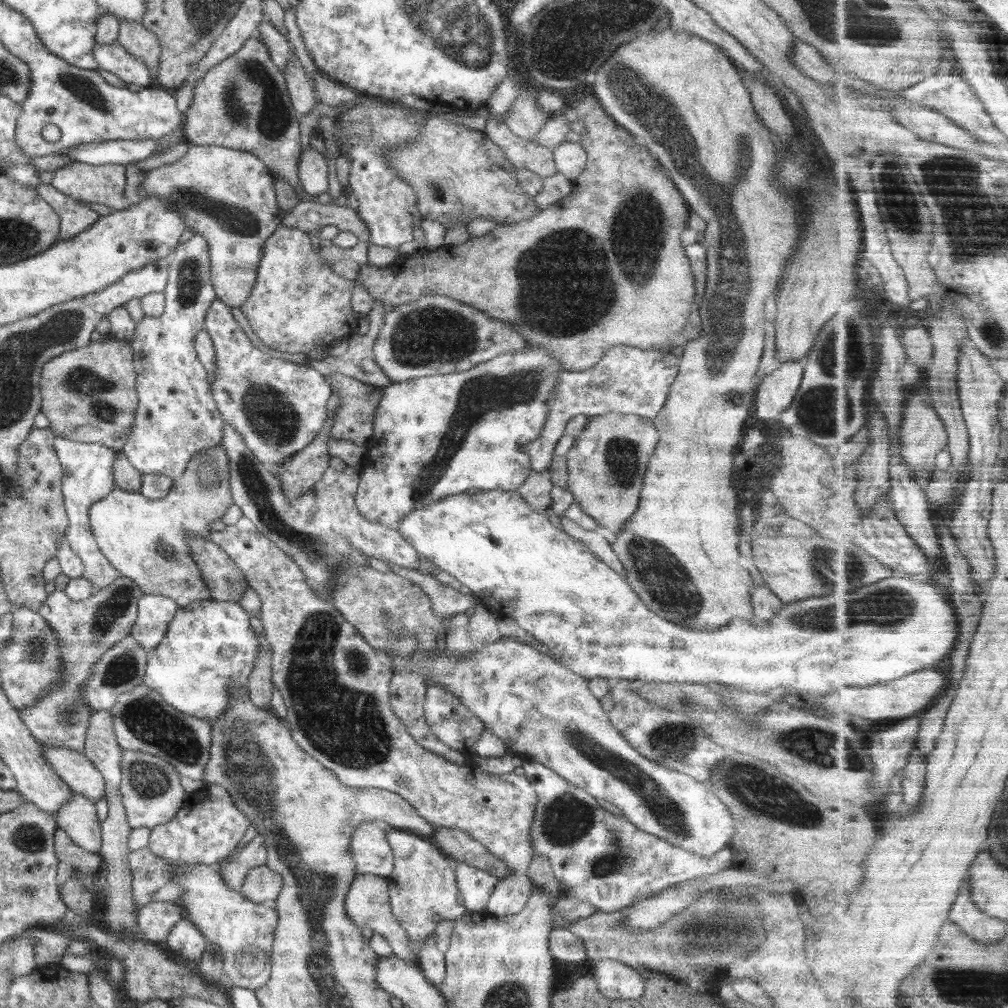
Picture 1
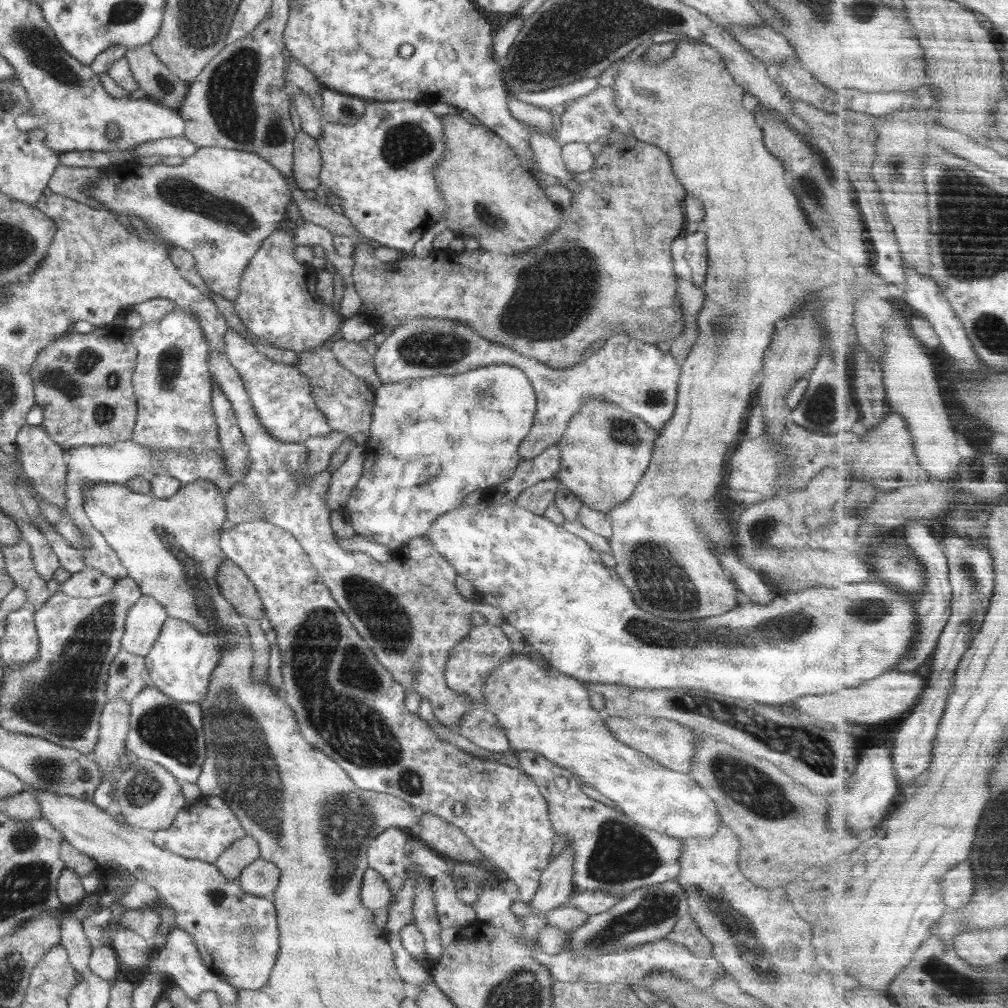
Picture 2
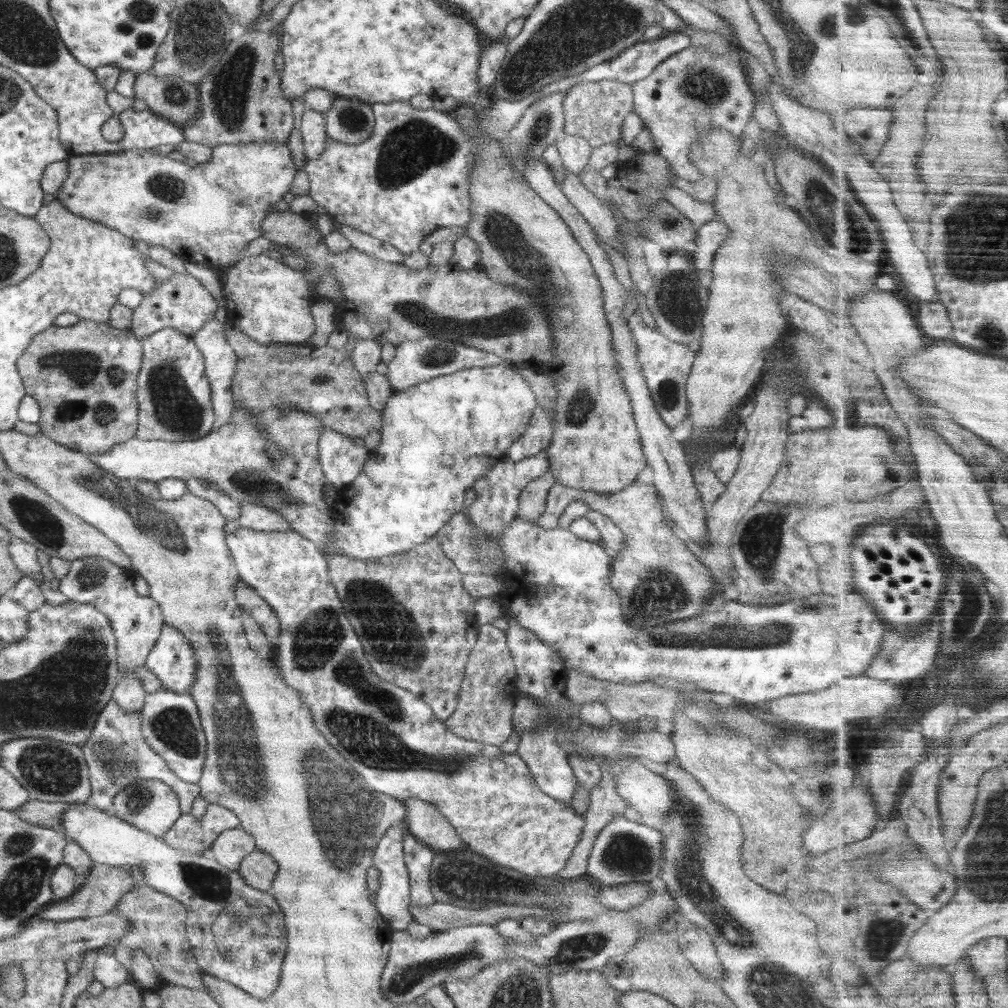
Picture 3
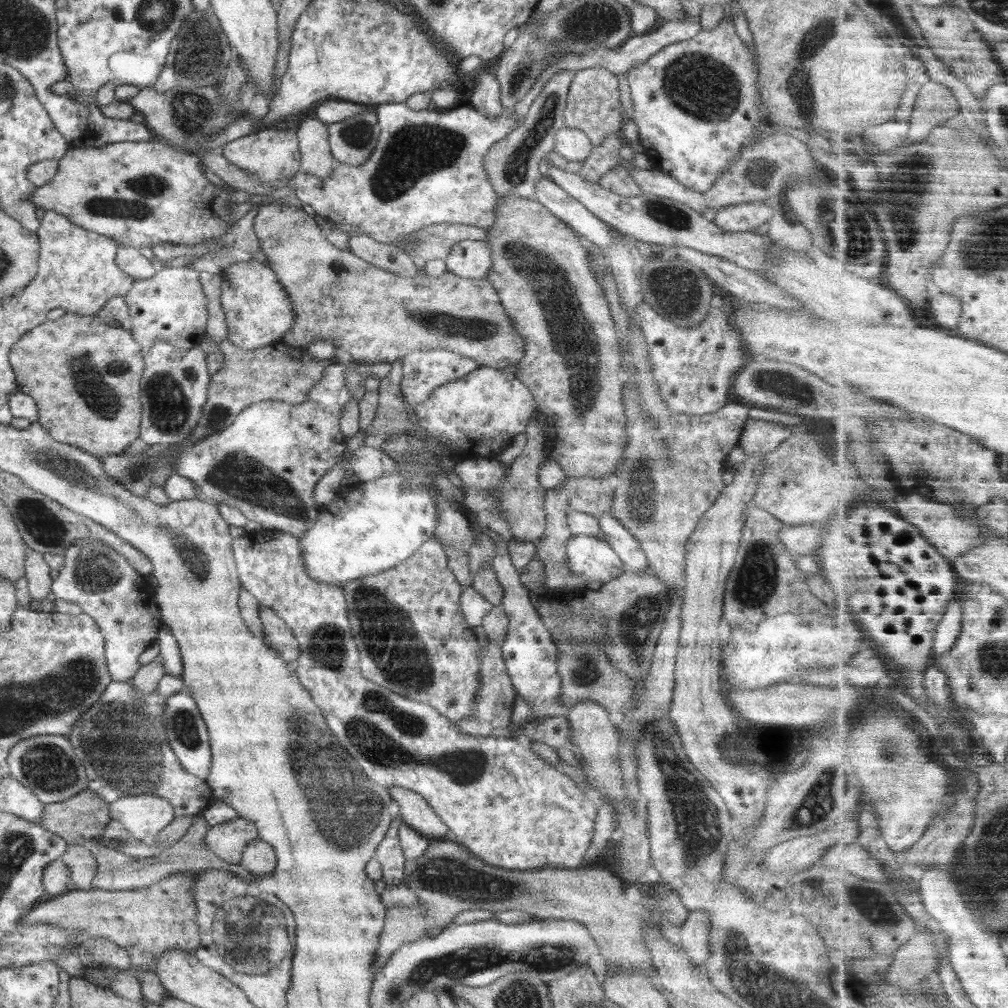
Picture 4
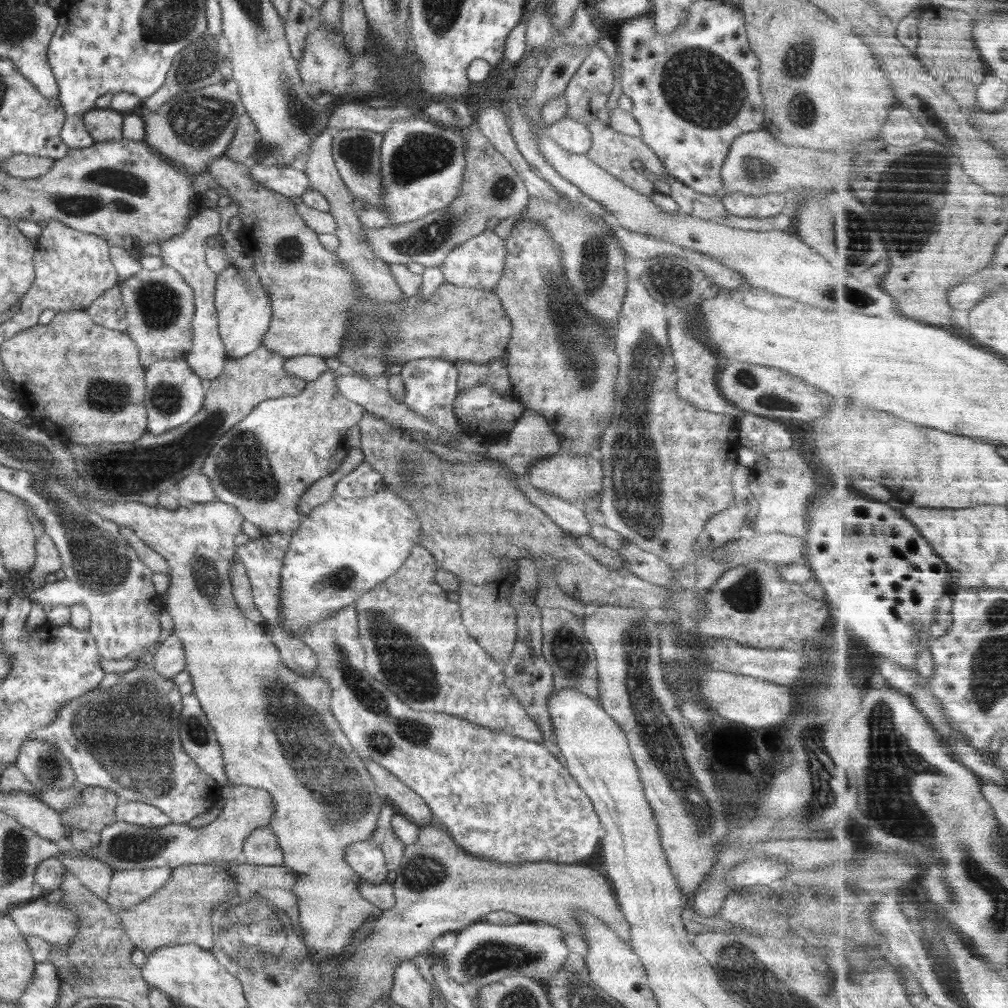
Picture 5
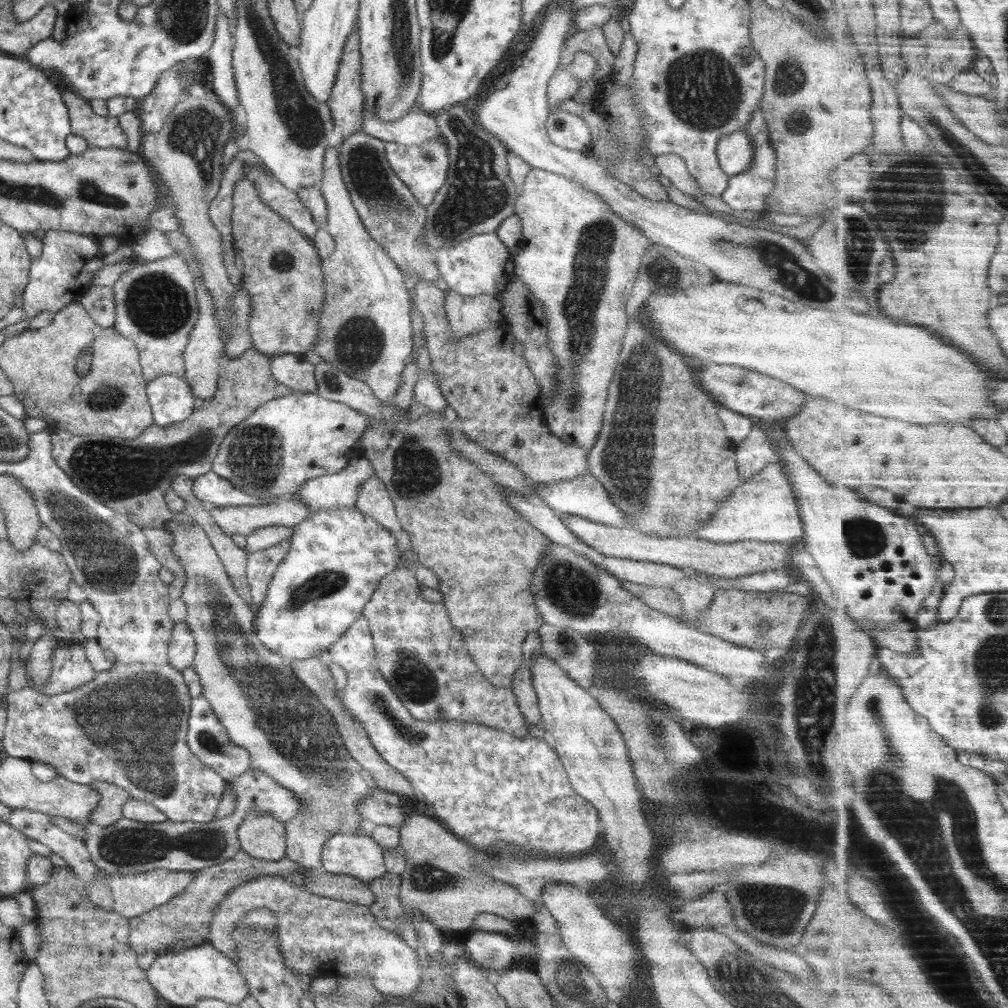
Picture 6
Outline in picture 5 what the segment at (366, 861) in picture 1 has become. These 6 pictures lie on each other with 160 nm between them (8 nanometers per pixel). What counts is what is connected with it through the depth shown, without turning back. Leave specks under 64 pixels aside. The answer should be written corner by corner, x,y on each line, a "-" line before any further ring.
388,802
382,805
376,830
372,834
372,842
383,852
387,869
396,870
400,866
405,851
405,844
393,831
391,818
396,809

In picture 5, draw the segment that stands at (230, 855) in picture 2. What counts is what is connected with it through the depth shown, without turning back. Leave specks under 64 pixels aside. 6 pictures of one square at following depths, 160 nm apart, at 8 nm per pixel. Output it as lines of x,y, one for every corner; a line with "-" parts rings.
223,785
220,789
225,805
218,817
208,825
197,828
171,822
161,827
139,827
117,820
99,832
100,842
93,848
94,850
80,852
64,843
63,856
91,857
115,868
116,871
161,866
169,866
172,869
188,864
214,864
214,862
224,861
245,862
242,850
243,840
255,828
269,826
271,816
274,814
274,803
271,796
261,788

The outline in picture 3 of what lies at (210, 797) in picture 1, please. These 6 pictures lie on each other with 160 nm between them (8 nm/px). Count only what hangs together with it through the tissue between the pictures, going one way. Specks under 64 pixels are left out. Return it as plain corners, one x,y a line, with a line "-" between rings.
209,804
200,819
194,818
190,813
182,813
162,837
172,848
196,856
209,856
211,846
218,835
222,831
238,828
240,823
239,818
230,809
219,804

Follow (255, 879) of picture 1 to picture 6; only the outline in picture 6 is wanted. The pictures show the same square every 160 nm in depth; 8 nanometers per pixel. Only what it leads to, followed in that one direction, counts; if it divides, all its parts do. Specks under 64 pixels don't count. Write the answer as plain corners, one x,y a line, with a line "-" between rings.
251,812
237,826
241,851
256,859
278,861
286,857
285,823
266,813

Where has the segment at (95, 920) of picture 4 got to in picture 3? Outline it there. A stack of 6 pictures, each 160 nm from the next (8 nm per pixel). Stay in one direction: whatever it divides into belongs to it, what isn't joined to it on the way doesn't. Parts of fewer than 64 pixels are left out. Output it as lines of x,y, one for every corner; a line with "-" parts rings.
138,865
134,868
128,867
128,870
133,876
134,887
121,896
113,910
114,914
129,920
127,931
115,945
114,955
117,961
130,971
133,950
139,948
149,956
150,962
165,984
205,990
205,984
202,982
203,972
191,953
191,944
187,939
186,921
189,912
186,907
175,898
152,888
144,880
143,870

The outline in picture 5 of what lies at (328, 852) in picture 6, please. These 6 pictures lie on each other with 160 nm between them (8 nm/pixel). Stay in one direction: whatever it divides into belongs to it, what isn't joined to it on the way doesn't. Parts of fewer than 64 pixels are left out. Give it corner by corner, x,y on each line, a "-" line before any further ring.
365,841
349,844
345,850
346,863
357,872
362,879
373,885
386,881
389,870
385,864
383,852
372,842

